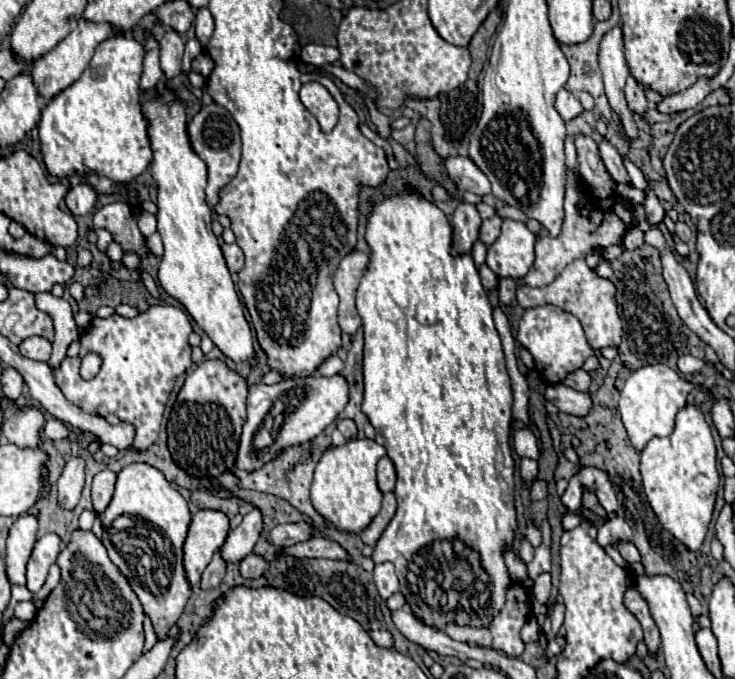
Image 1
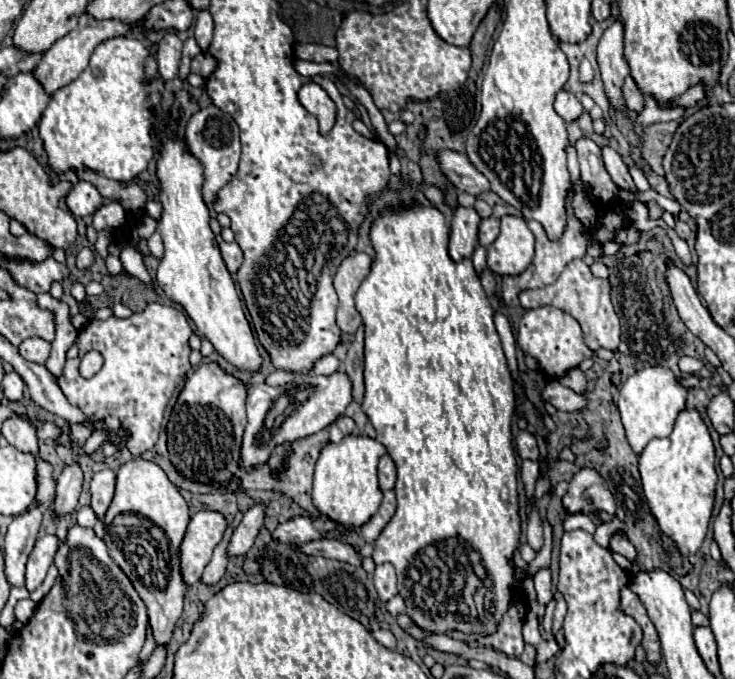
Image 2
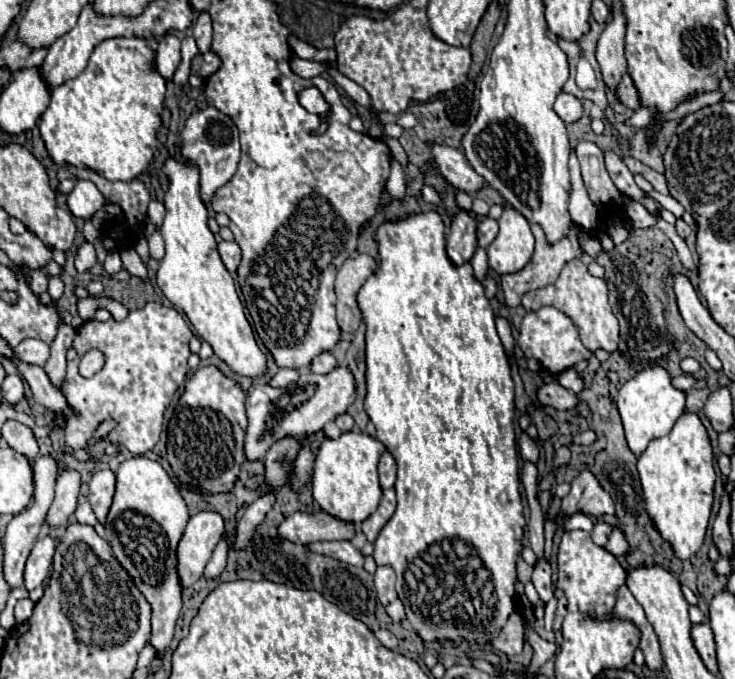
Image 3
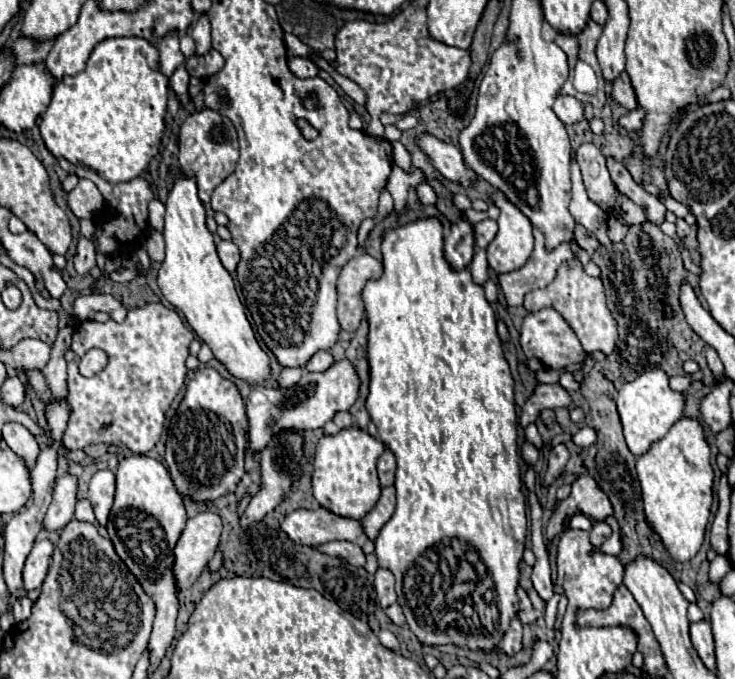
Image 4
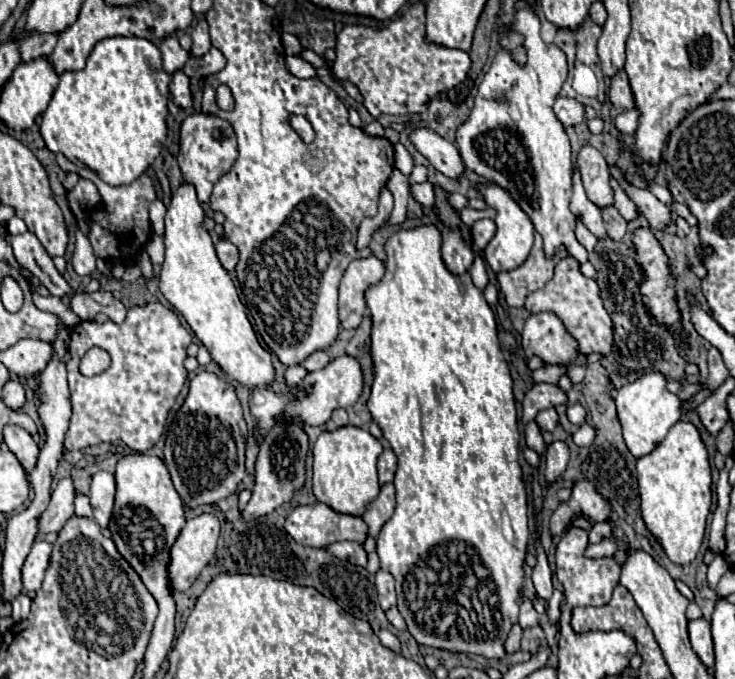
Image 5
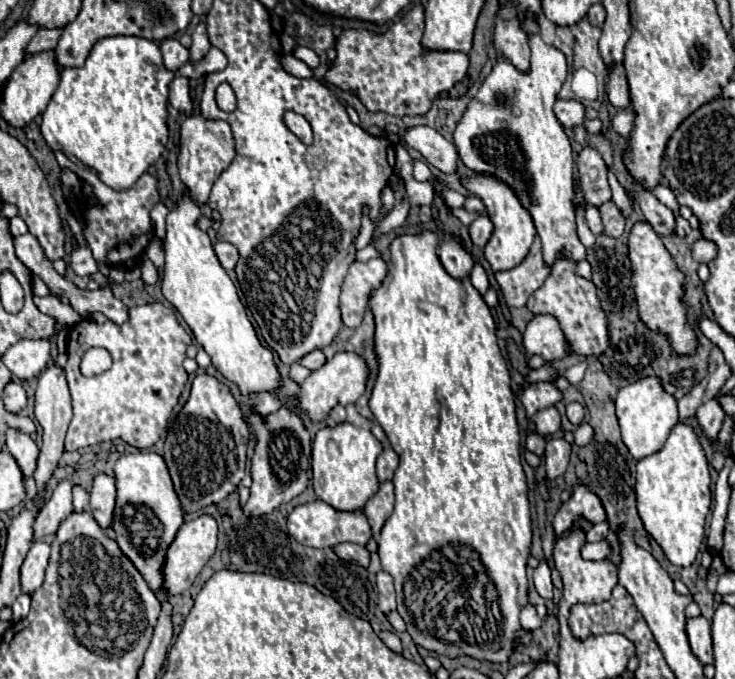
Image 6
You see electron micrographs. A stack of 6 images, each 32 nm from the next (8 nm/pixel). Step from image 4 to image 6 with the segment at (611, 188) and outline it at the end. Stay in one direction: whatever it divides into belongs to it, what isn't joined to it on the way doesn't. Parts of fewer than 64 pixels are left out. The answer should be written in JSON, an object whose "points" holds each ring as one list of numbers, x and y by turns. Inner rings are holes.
{"points":[[586,146,578,154,578,172,580,172,580,186,584,190,586,204,602,206,612,200,612,192,608,186,608,166,598,154,598,150]]}

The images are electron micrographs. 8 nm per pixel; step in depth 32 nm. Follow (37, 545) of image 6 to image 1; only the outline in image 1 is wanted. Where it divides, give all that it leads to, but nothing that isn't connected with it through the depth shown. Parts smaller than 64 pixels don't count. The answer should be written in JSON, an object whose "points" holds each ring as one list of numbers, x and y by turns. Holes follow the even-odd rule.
{"points":[[46,534,34,544,26,570,26,578,28,578,26,586,30,592,38,592,44,586,48,578,48,570,52,564,56,564,56,558,60,554,60,544,62,538,58,534]]}

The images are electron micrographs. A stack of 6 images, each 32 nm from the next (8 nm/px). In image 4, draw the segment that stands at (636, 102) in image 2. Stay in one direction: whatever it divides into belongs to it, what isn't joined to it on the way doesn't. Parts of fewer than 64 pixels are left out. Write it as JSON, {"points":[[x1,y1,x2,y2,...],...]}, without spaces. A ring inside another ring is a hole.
{"points":[[626,72,620,74,620,78,612,84,612,96,614,96,614,100,616,100,618,104,622,104,622,106,628,108,628,110,638,108,636,92,634,92,634,88,632,88,632,84,630,84,630,76,628,76]]}

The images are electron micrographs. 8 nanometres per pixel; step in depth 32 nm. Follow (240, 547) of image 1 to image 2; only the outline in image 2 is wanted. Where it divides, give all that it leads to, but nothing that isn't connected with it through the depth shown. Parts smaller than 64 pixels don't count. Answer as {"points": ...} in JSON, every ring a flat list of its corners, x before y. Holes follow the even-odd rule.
{"points":[[254,504,242,518,242,522,238,524,238,528,232,532,228,548,226,548,226,556,228,558,238,558,244,556,252,546,254,540,262,528,262,520,264,520,264,506]]}

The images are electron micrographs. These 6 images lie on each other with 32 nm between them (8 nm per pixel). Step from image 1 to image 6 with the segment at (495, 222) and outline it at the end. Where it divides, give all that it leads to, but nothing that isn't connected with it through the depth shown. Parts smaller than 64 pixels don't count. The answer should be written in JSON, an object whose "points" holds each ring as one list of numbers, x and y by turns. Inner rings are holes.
{"points":[[482,216,482,218,478,218,478,220,474,220,470,224,470,238,472,238,472,242,478,248,484,248,486,246,486,242,492,236,492,232,494,232,494,226,492,226,492,220,490,218,484,218]]}

